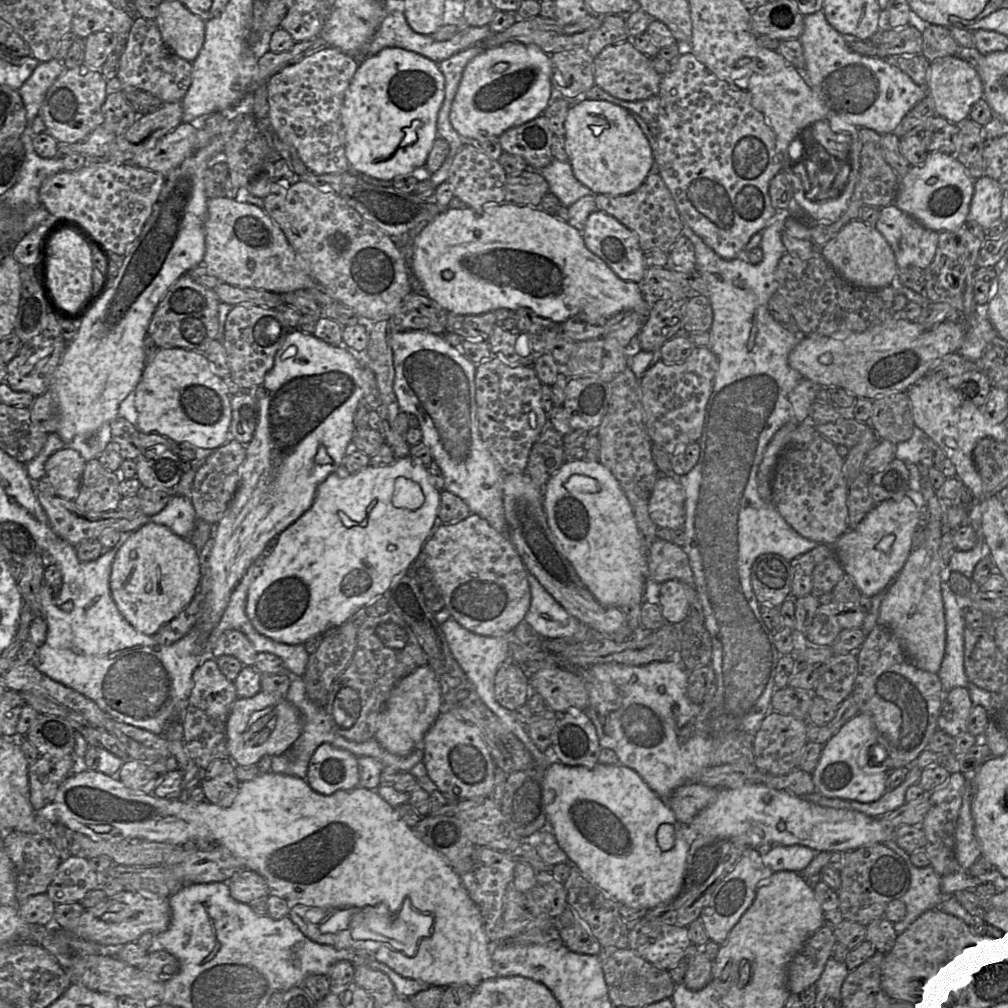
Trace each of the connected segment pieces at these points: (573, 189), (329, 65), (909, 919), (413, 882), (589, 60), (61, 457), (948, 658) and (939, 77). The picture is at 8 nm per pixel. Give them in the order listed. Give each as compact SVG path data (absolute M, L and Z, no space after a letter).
M553 159L547 166L537 170L547 181L549 192L554 194L562 206L568 208L581 197L595 194L574 176L572 167L568 162Z
M327 47L285 67L267 81L271 131L293 146L308 170L315 174L342 174L351 170L345 154L341 108L358 66L354 56Z
M893 839L887 840L884 844L905 861L911 875L910 888L901 899L907 909L906 917L903 921L893 925L894 930L899 935L925 912L939 909L944 894L942 883L931 865L926 868L917 868L912 863L910 855L899 847Z
M81 770L67 778L58 788L53 803L47 805L36 814L44 814L50 818L53 823L63 825L74 832L84 834L94 840L106 840L112 842L121 841L150 841L150 842L165 842L176 845L186 845L199 838L212 838L219 845L226 847L235 857L242 863L245 869L252 870L261 875L267 882L270 890L270 895L285 899L291 905L301 904L308 907L314 907L324 910L330 914L339 910L353 910L348 929L358 927L363 929L371 926L372 930L377 930L385 936L398 938L401 941L408 943L416 941L417 950L416 956L407 956L406 954L395 951L388 946L381 946L376 952L361 952L357 955L363 958L374 959L393 969L403 977L423 981L430 986L448 987L451 985L468 985L475 989L482 981L494 976L494 965L492 961L492 947L489 938L483 926L483 920L479 909L470 898L466 888L464 887L460 876L456 873L453 867L447 862L435 849L423 842L401 818L396 808L386 802L373 789L363 787L355 787L350 790L338 790L331 795L323 795L315 792L308 782L296 776L285 774L276 774L268 772L258 774L254 779L246 782L240 782L239 791L233 800L233 803L228 807L220 807L208 801L203 801L198 804L187 804L179 799L166 799L156 797L153 793L145 794L126 787L117 776L111 777L98 770Z
M585 47L557 51L550 55L552 87L569 101L585 99L586 91L595 85L594 58Z
M64 447L52 454L45 462L46 476L56 495L67 500L78 496L86 461L76 450Z
M948 580L941 582L941 592L946 623L946 645L944 658L939 672L943 690L946 693L956 687L968 688L970 682L964 666L964 632L963 610Z
M945 56L930 62L927 94L934 101L936 115L951 123L959 123L969 116L971 106L983 98L983 83L978 71L957 56Z

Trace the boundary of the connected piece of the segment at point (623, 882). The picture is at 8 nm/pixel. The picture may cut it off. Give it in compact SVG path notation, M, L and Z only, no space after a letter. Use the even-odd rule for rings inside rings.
M554 759L554 761L552 761L544 770L544 798L546 820L550 825L550 831L556 837L558 845L566 853L569 859L575 863L582 875L594 883L605 896L624 906L650 910L662 903L673 900L679 894L682 887L686 858L692 838L691 835L689 835L689 827L681 825L676 820L676 817L667 802L652 791L634 770L623 766L620 763L614 765L597 763L594 768L588 769L584 766L567 766ZM663 823L671 824L674 827L674 846L668 851L661 850L656 840L657 829Z

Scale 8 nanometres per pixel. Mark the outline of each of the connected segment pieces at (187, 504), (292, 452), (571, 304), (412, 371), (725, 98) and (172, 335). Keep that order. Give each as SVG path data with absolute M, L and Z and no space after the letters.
M173 495L162 511L150 518L150 522L164 525L187 540L197 520L191 498L180 495Z
M300 329L290 330L283 345L277 351L273 367L266 374L263 386L266 395L258 401L259 419L252 440L246 445L246 457L240 466L240 478L234 497L222 519L214 526L213 535L199 553L201 564L201 580L199 591L203 595L203 601L196 627L202 633L202 642L207 641L211 631L220 622L230 600L231 593L245 575L250 565L262 554L268 542L278 536L300 516L302 516L313 504L318 485L323 482L330 474L337 471L342 465L346 456L346 447L352 442L355 432L354 417L356 410L364 397L369 394L369 384L362 378L363 365L356 356L346 347L332 346L323 340L318 339L313 334L307 334Z
M502 202L481 208L445 209L433 218L416 236L413 243L411 273L419 281L421 291L426 296L436 302L445 311L456 315L480 315L494 312L499 308L516 311L519 308L526 307L542 318L552 320L556 323L563 323L569 317L576 314L586 314L591 319L599 319L610 318L625 310L636 311L645 317L647 317L649 312L650 303L646 300L640 284L620 279L602 259L594 255L586 247L581 231L578 231L567 222L555 219L551 214L544 212L539 207L527 205Z
M412 330L406 332L392 332L390 338L390 346L393 354L393 365L395 371L393 390L398 401L400 412L404 412L406 414L410 413L417 416L419 420L419 428L422 431L421 442L429 448L433 456L433 460L438 464L443 473L445 482L444 490L447 490L463 499L463 501L468 505L472 514L476 514L485 519L491 527L508 538L509 530L503 507L503 481L505 473L483 442L478 427L475 396L475 372L478 364L475 364L467 359L459 348L451 346L449 343L447 343L442 335L432 334L427 331Z
M683 49L680 55L671 63L671 69L661 78L658 93L659 108L657 122L659 135L656 138L657 150L655 151L655 163L657 171L664 184L671 193L677 211L683 224L688 225L702 241L717 255L724 259L733 259L743 256L743 250L750 238L763 229L778 216L778 211L772 206L769 196L769 184L773 177L782 170L781 153L777 152L776 137L772 128L768 125L764 115L755 109L751 103L750 94L738 86L719 79L703 63L701 63L689 49Z
M187 273L175 281L156 307L147 335L158 348L182 348L204 353L217 338L219 299L214 289L195 282Z

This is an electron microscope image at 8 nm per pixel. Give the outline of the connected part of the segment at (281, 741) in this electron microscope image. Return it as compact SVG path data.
M264 691L249 698L238 697L232 704L226 723L229 757L235 765L253 766L265 755L282 755L298 739L303 725L299 710L285 697Z

